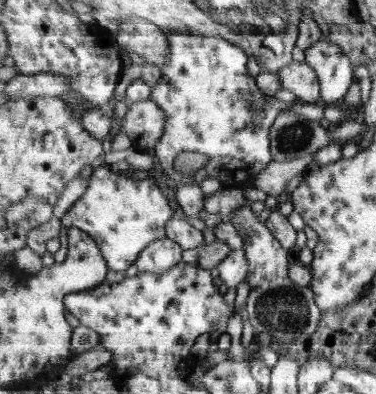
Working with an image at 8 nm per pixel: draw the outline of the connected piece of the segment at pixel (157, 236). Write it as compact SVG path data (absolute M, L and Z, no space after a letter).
M98 158L91 163L94 170L87 180L74 178L57 198L54 216L62 223L61 248L54 254L58 263L69 255L70 229L77 228L97 242L98 248L114 271L126 271L154 241L167 238L166 224L173 219L174 209L168 205L147 171L140 171L121 160L110 165Z

